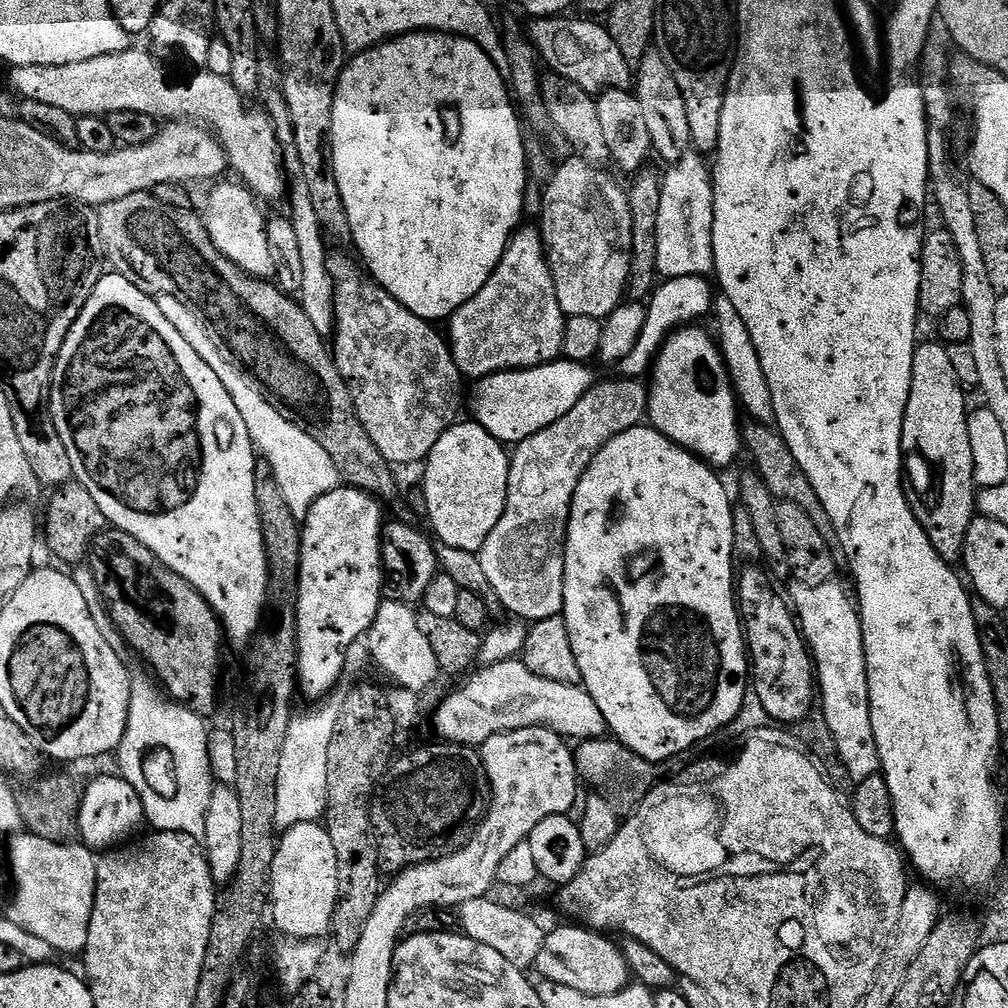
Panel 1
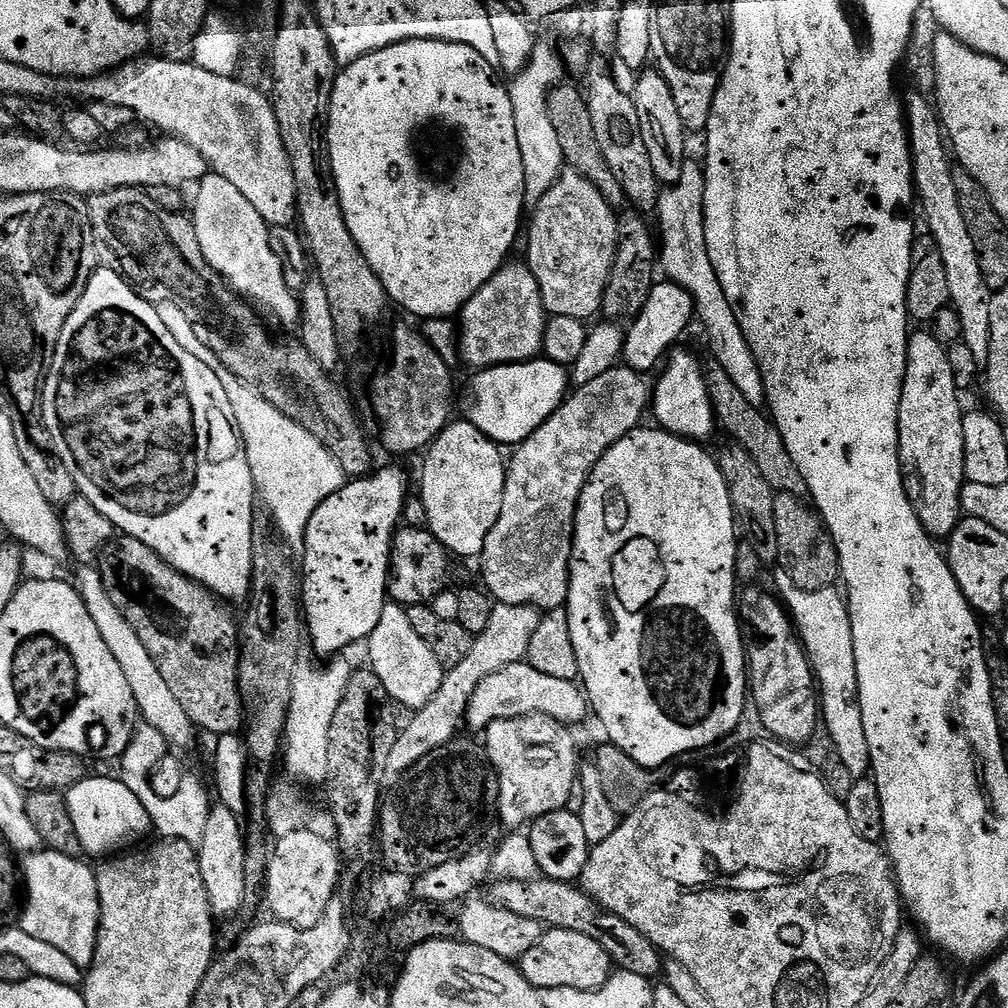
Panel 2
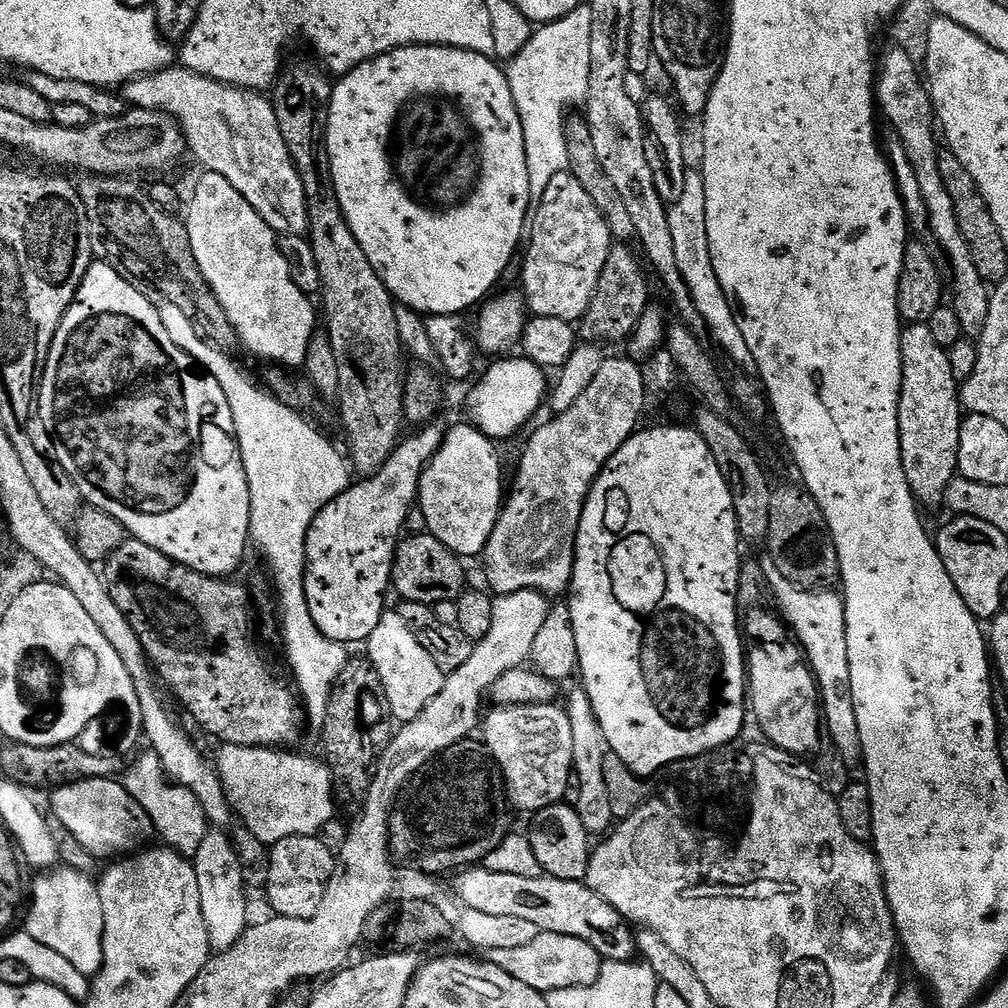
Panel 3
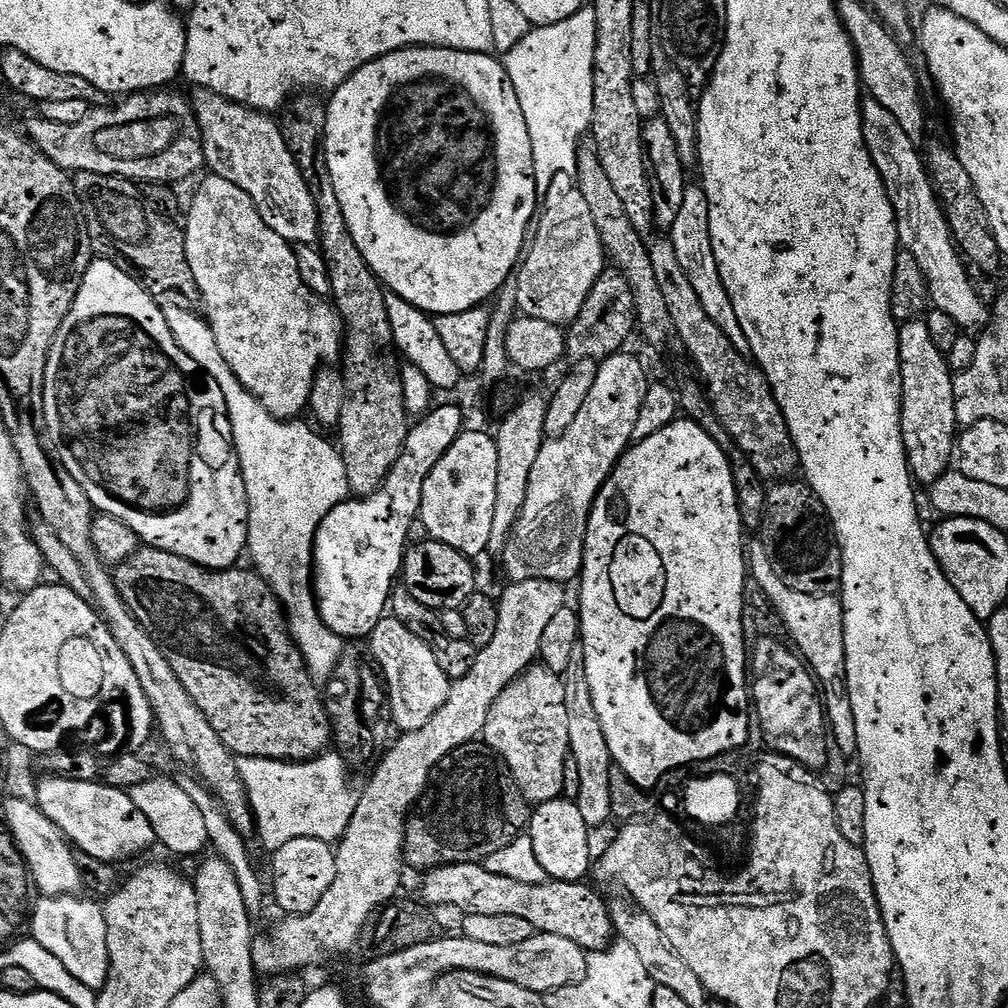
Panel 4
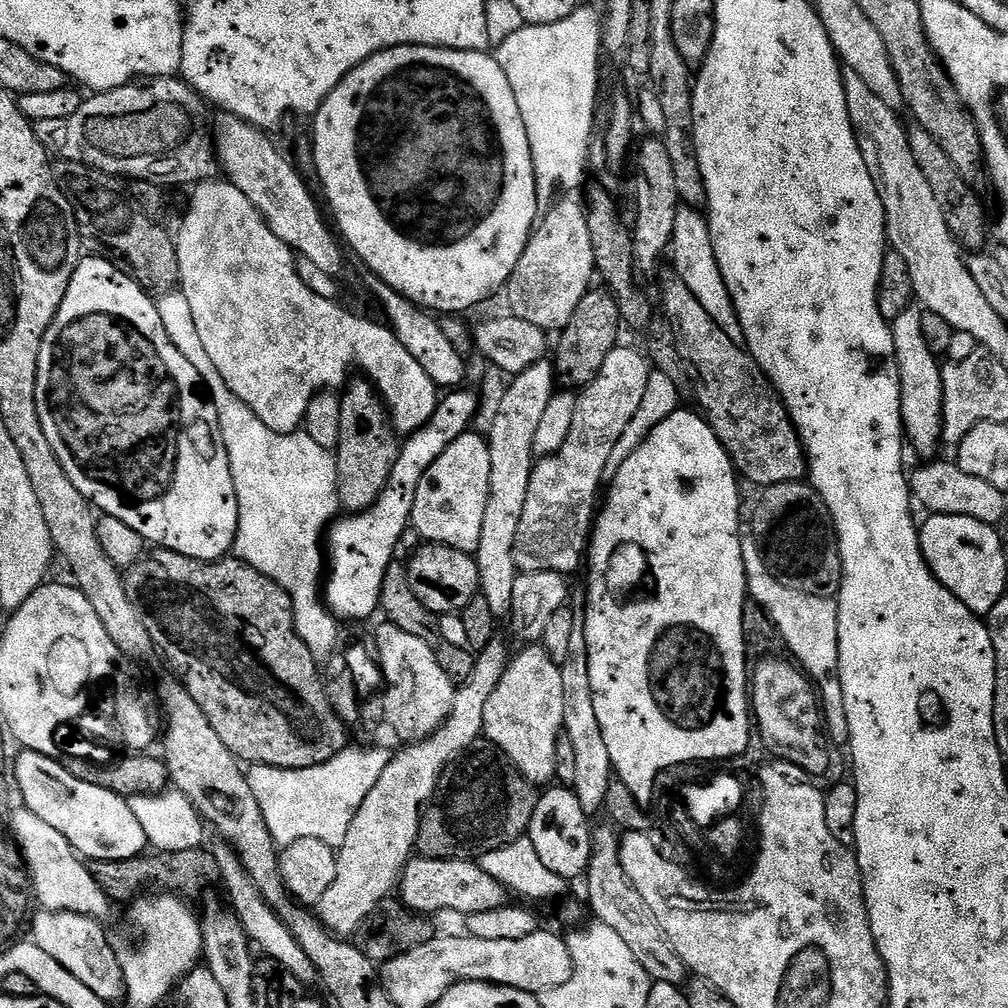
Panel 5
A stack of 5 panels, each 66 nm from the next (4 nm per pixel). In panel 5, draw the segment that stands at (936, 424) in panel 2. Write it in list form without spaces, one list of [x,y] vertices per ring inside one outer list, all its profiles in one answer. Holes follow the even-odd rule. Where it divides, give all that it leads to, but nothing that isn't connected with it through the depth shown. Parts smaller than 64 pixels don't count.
[[[909,306],[906,310],[902,310],[902,314],[898,314],[898,318],[891,321],[892,333],[894,334],[894,350],[896,351],[896,361],[898,362],[898,378],[900,379],[900,413],[904,419],[904,434],[907,443],[921,456],[921,461],[928,462],[933,459],[932,456],[939,448],[942,448],[942,437],[944,435],[944,391],[942,390],[942,364],[938,357],[930,350],[930,346],[926,346],[926,338],[922,334],[922,312],[919,307]]]

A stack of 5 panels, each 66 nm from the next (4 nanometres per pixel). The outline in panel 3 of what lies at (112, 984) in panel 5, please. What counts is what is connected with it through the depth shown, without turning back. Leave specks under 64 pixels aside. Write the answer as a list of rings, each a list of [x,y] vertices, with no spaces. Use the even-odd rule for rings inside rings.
[[[63,866],[57,867],[55,870],[45,871],[36,880],[36,885],[31,885],[30,888],[30,900],[32,896],[32,909],[28,912],[28,925],[26,925],[26,931],[28,935],[32,936],[38,942],[42,942],[42,946],[50,946],[50,950],[56,951],[58,954],[62,954],[71,962],[71,964],[78,969],[78,974],[87,976],[89,978],[95,978],[100,972],[100,967],[102,966],[102,942],[104,941],[104,919],[102,918],[102,898],[100,897],[100,889],[98,887],[97,881],[93,879],[91,875],[85,874],[83,872],[75,872],[73,868],[65,868]]]

